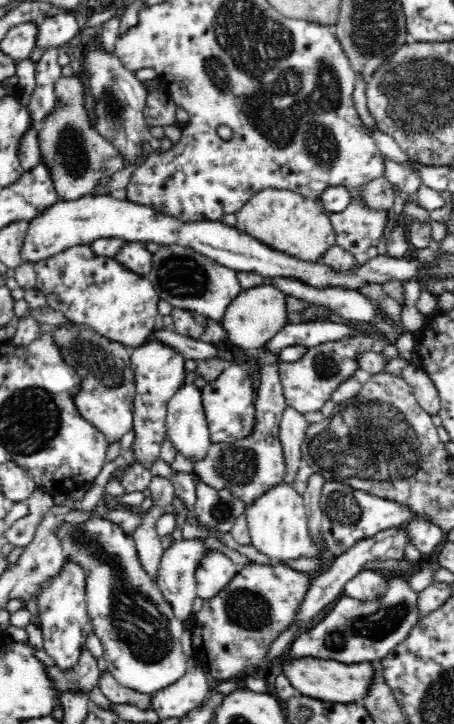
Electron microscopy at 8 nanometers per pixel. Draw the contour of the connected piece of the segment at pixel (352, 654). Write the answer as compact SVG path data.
M384 572L385 593L376 600L361 602L343 594L320 618L298 633L285 653L262 674L274 688L277 677L283 678L284 666L308 656L320 660L337 660L344 664L381 661L402 644L411 628L421 619L418 609L418 592L410 587L409 575Z

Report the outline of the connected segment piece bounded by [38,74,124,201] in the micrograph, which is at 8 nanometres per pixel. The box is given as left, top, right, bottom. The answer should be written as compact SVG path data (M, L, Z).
M77 74L60 77L54 86L54 107L50 114L46 114L44 126L38 133L41 159L50 167L56 193L62 201L78 200L92 194L101 178L110 177L124 168L124 155L118 153L120 150L90 123L83 104L84 89L84 83Z

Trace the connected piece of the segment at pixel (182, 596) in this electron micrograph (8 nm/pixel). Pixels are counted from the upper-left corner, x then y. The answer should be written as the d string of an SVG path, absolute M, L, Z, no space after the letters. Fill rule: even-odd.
M200 537L181 539L179 541L174 540L171 546L164 550L164 554L160 558L156 582L164 598L166 598L166 603L170 604L175 617L183 624L183 628L189 626L190 616L195 614L194 602L199 597L196 594L195 570L198 568L198 564L202 562L202 558L210 552L213 552L212 548L207 548Z

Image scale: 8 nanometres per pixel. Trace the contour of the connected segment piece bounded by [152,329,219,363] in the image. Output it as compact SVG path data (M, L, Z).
M156 330L153 332L152 341L158 339L160 343L164 343L180 352L184 359L192 359L200 362L200 360L210 360L210 358L219 358L218 350L213 344L199 342L192 338L183 336L177 332L170 330Z

